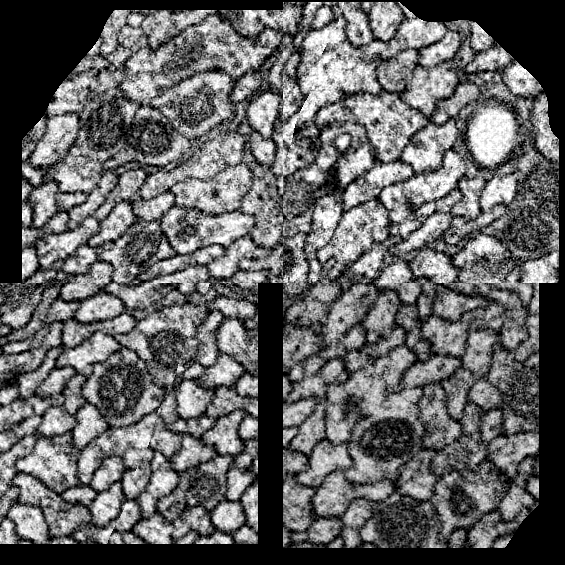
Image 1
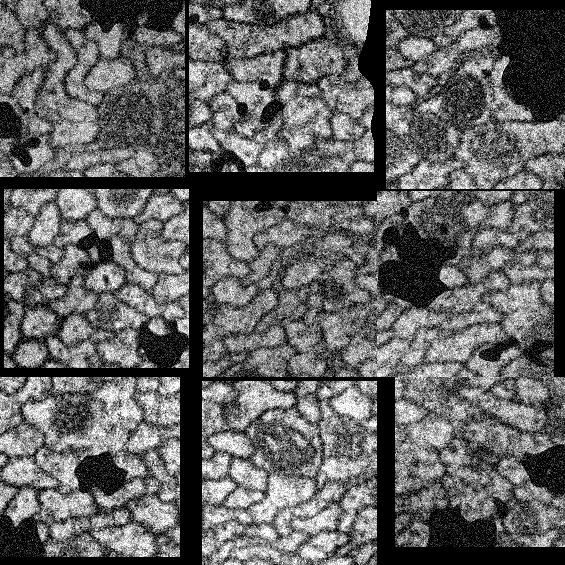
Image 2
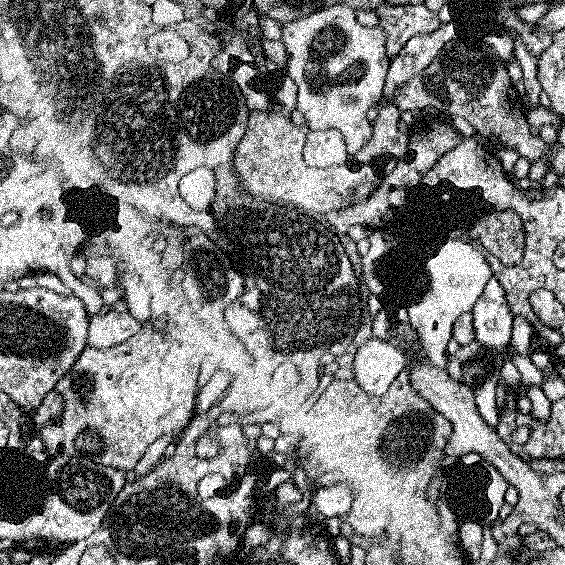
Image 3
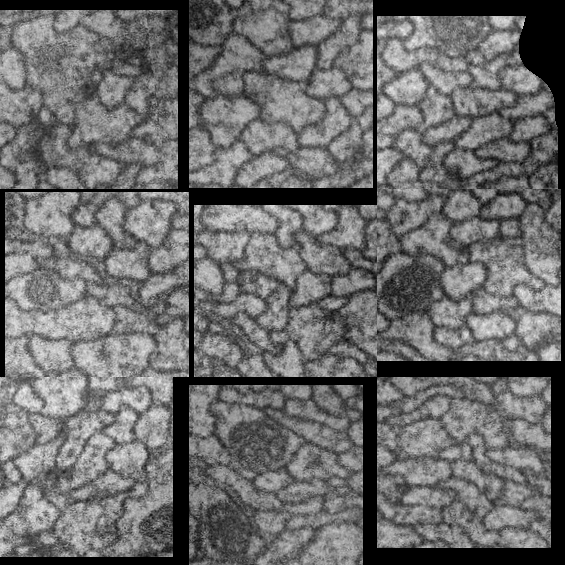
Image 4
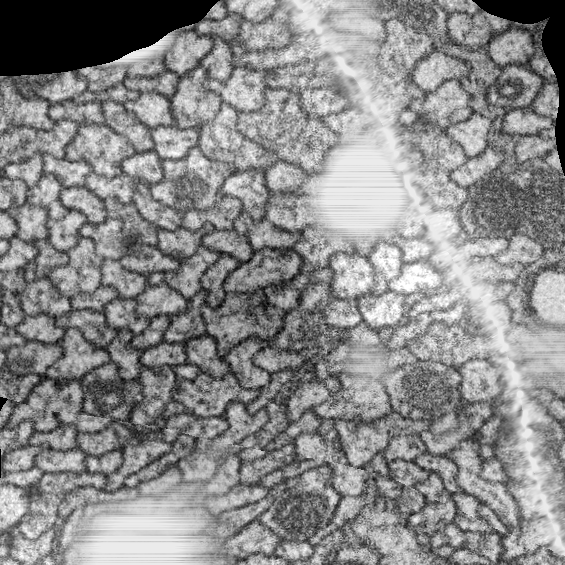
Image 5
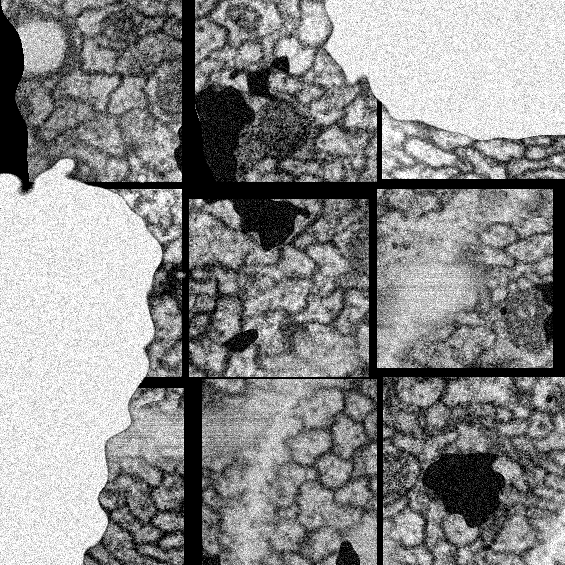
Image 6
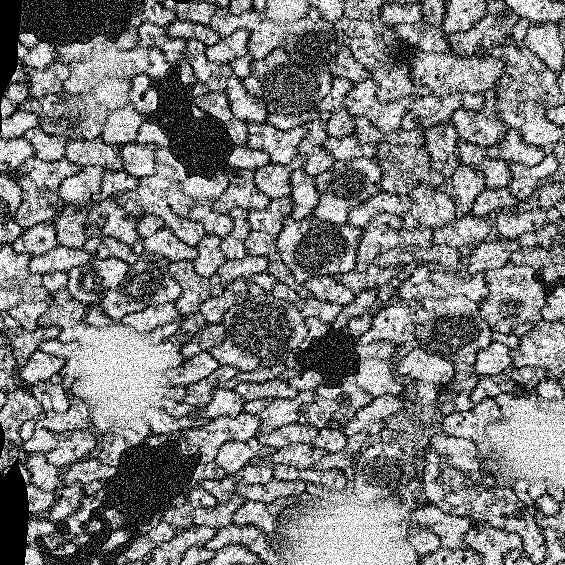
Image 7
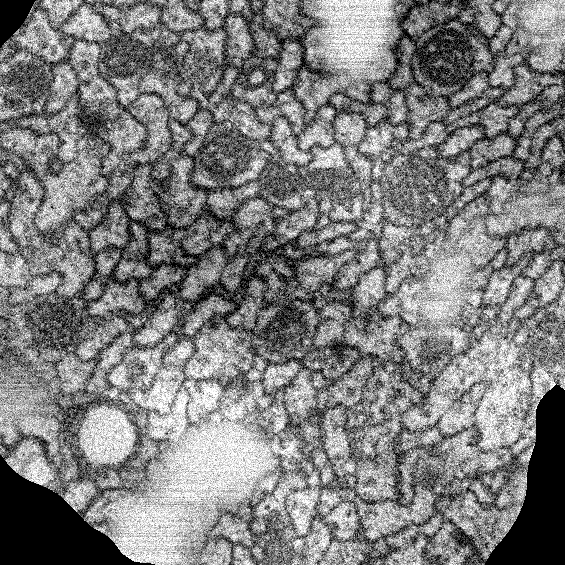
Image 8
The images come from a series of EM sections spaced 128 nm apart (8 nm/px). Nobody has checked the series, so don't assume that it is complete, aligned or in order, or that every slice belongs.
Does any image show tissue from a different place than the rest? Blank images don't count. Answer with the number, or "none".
3

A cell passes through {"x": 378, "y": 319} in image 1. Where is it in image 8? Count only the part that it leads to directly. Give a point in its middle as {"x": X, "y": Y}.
{"x": 206, "y": 232}

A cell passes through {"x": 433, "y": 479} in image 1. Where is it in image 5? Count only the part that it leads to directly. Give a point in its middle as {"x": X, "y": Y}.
{"x": 220, "y": 140}

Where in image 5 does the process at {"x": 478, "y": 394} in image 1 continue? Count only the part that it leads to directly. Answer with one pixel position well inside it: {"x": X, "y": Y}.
{"x": 351, "y": 123}

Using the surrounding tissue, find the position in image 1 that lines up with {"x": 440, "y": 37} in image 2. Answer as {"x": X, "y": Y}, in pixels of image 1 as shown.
{"x": 179, "y": 197}

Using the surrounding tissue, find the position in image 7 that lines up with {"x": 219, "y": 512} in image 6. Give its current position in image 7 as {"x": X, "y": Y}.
{"x": 292, "y": 172}

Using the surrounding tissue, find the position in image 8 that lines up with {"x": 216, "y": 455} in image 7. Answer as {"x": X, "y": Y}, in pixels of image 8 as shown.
{"x": 544, "y": 222}

